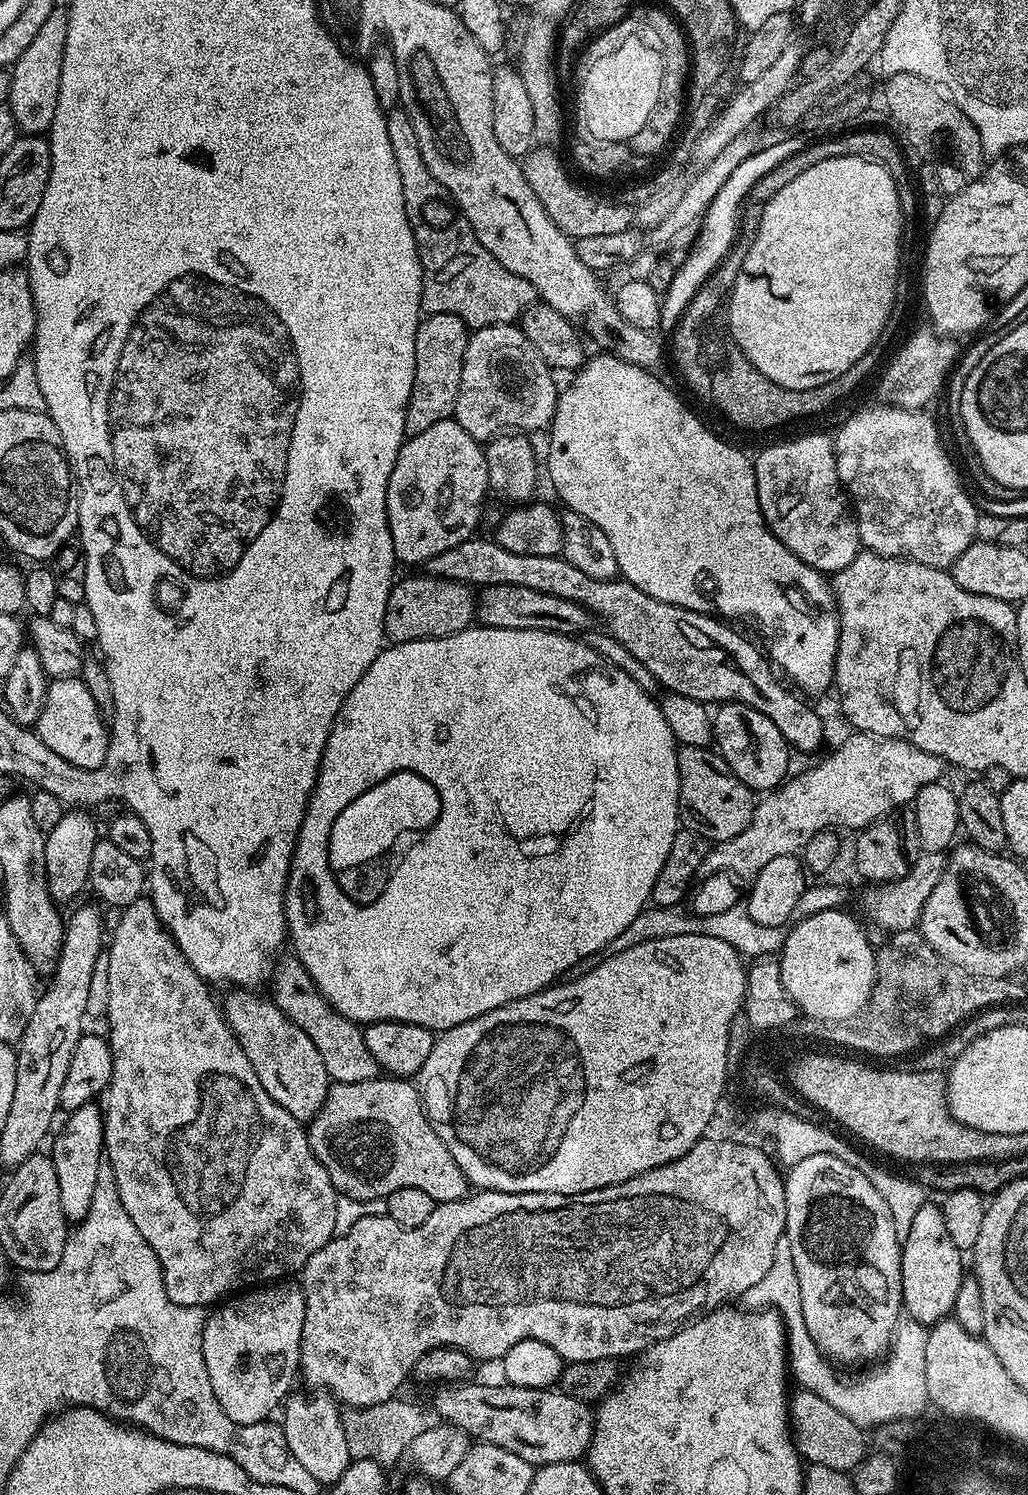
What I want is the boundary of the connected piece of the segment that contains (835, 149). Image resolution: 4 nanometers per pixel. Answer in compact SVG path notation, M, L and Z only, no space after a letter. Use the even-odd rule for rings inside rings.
M848 132L845 136L836 136L833 140L820 140L817 144L809 143L802 151L794 153L776 166L768 174L764 174L758 182L754 183L753 189L750 190L745 198L743 212L740 216L739 236L736 237L735 244L725 254L728 264L742 264L746 262L746 254L756 237L756 231L760 225L760 219L764 213L764 205L782 190L789 182L794 182L798 174L810 170L810 166L818 166L818 162L826 162L831 156L857 156L863 160L874 160L881 164L885 170L894 178L894 186L900 195L900 210L905 217L912 216L916 212L916 192L912 189L912 184L908 181L908 168L904 165L904 160L900 157L900 148L896 145L896 140L888 132Z

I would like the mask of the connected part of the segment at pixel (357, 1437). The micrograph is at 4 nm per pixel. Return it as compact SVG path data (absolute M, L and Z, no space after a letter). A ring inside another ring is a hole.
M393 1398L386 1402L378 1402L378 1406L348 1408L343 1413L342 1430L346 1430L346 1446L353 1460L373 1460L391 1466L399 1456L401 1459L407 1453L410 1442L414 1442L418 1434L430 1430L438 1422L434 1411L423 1412L418 1405L400 1399Z

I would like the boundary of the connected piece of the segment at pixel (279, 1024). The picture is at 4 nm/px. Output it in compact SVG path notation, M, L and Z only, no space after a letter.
M232 990L222 1000L222 1011L230 1030L238 1038L242 1046L242 1054L250 1058L250 1066L254 1066L254 1074L258 1074L258 1082L262 1082L262 1090L282 1106L289 1114L301 1122L313 1120L322 1110L326 1102L326 1094L330 1081L326 1074L326 1066L322 1066L322 1054L318 1054L318 1046L310 1042L306 1030L294 1026L286 1014L271 999L264 1000L252 990Z

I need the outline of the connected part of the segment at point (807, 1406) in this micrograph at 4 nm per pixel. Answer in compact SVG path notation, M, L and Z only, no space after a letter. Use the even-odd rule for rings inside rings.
M796 1390L790 1396L790 1427L796 1451L808 1464L821 1464L841 1474L855 1473L866 1459L866 1436L846 1414L838 1414L818 1394Z

